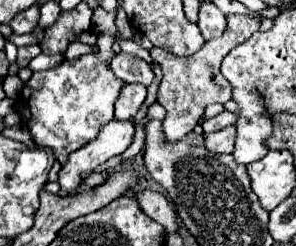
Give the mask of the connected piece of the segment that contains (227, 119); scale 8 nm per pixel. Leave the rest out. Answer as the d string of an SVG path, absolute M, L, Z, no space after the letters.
M223 110L221 114L217 114L217 116L201 122L203 132L217 132L217 130L221 130L225 126L231 126L231 124L235 124L235 114L229 112L229 110Z

